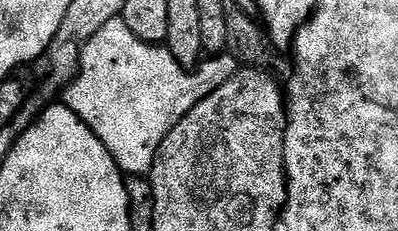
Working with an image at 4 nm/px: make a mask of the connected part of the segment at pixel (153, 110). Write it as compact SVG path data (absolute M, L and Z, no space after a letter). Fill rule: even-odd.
M114 20L103 24L95 36L81 49L81 67L74 81L70 82L63 91L63 104L71 108L71 112L81 115L83 124L91 128L91 132L101 134L103 128L89 114L98 114L101 118L109 118L112 114L125 114L131 121L137 122L141 117L157 118L158 139L166 138L215 88L227 84L230 71L204 70L204 65L198 64L192 68L186 68L171 56L167 48L156 51L157 58L145 59L146 45L135 32L125 29L125 23ZM129 46L129 58L124 50ZM149 78L157 78L157 82L149 82Z

